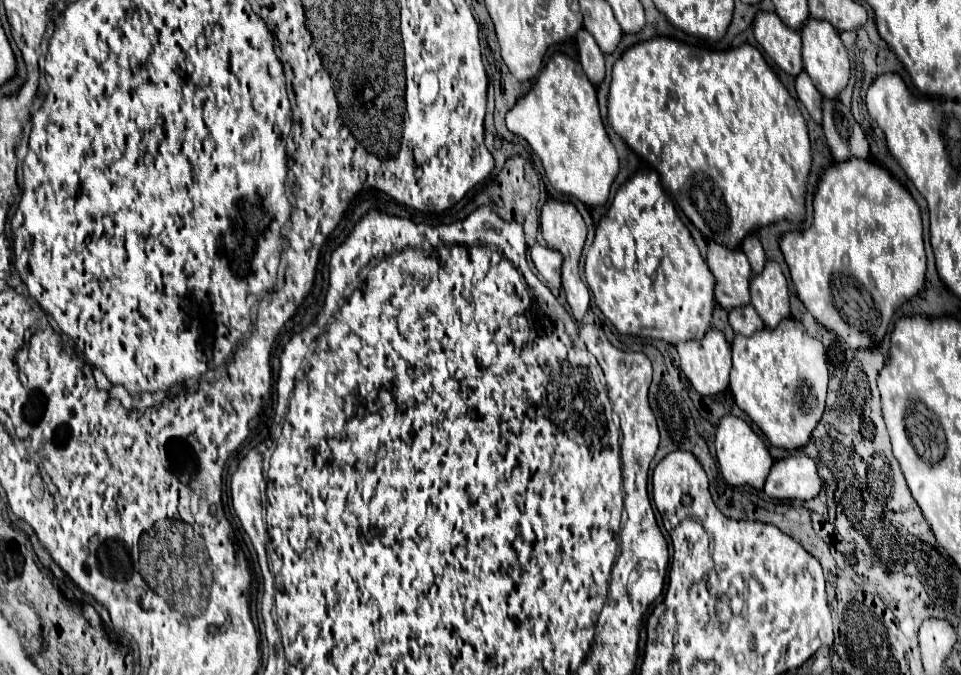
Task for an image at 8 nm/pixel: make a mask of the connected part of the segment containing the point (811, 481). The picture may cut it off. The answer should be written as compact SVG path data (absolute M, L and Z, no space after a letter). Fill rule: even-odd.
M793 455L773 463L765 481L765 493L773 499L815 499L823 483L815 461L807 455Z

